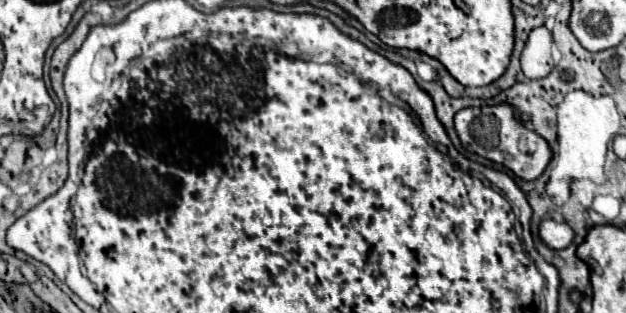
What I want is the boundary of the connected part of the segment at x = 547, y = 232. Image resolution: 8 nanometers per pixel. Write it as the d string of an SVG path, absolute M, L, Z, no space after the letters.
M543 219L539 225L539 235L543 243L551 249L565 249L573 241L573 231L567 223L557 223L553 219Z

